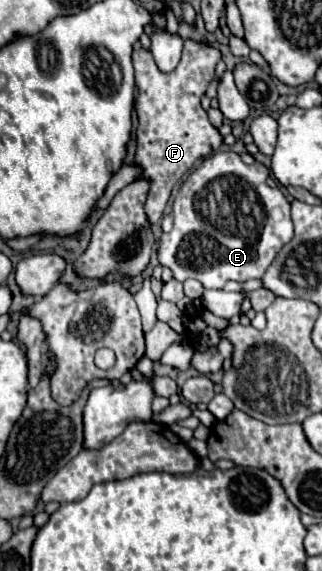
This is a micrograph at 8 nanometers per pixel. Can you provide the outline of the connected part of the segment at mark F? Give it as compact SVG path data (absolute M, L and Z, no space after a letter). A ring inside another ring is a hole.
M187 40L179 66L171 74L163 74L147 50L133 52L137 84L135 114L139 120L135 162L145 170L141 176L153 180L145 202L147 218L151 224L161 220L171 190L181 180L181 176L185 176L199 158L215 154L223 144L221 134L209 122L207 112L201 106L201 98L205 96L209 82L215 78L215 64L219 60L221 54L217 48Z

